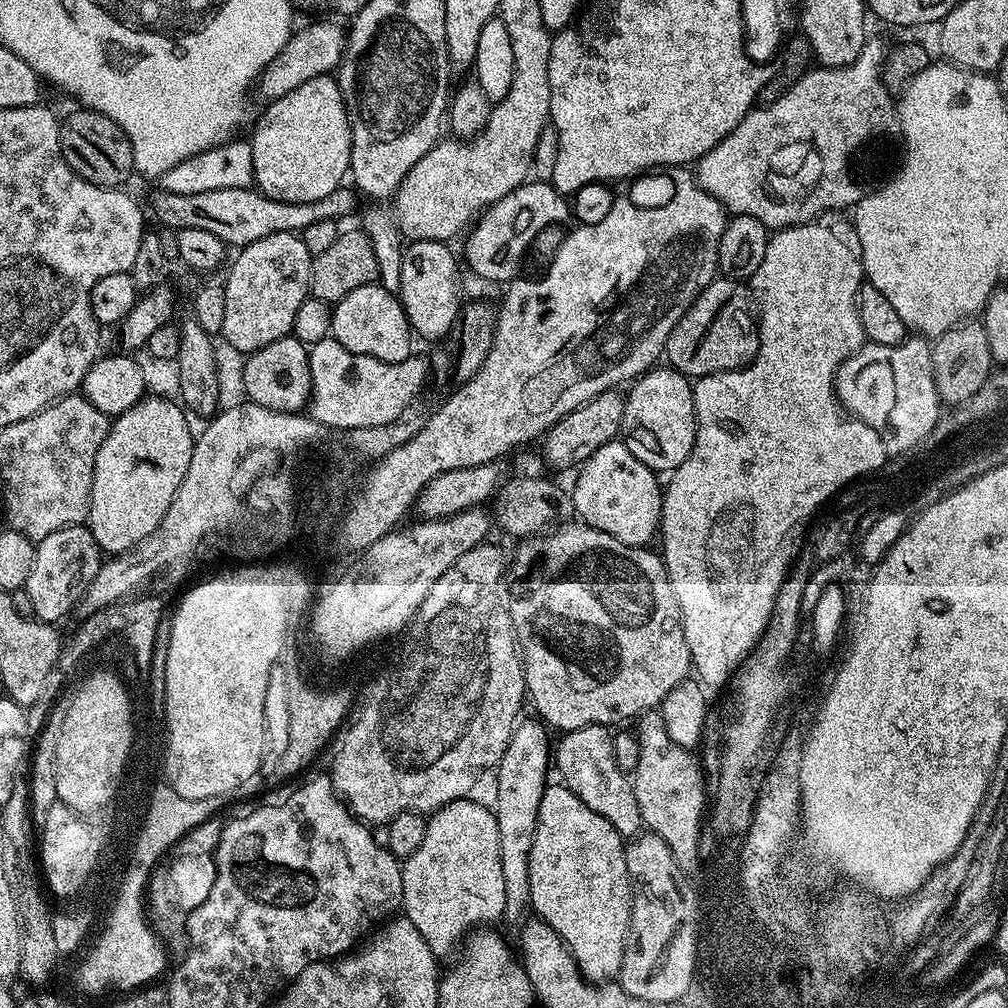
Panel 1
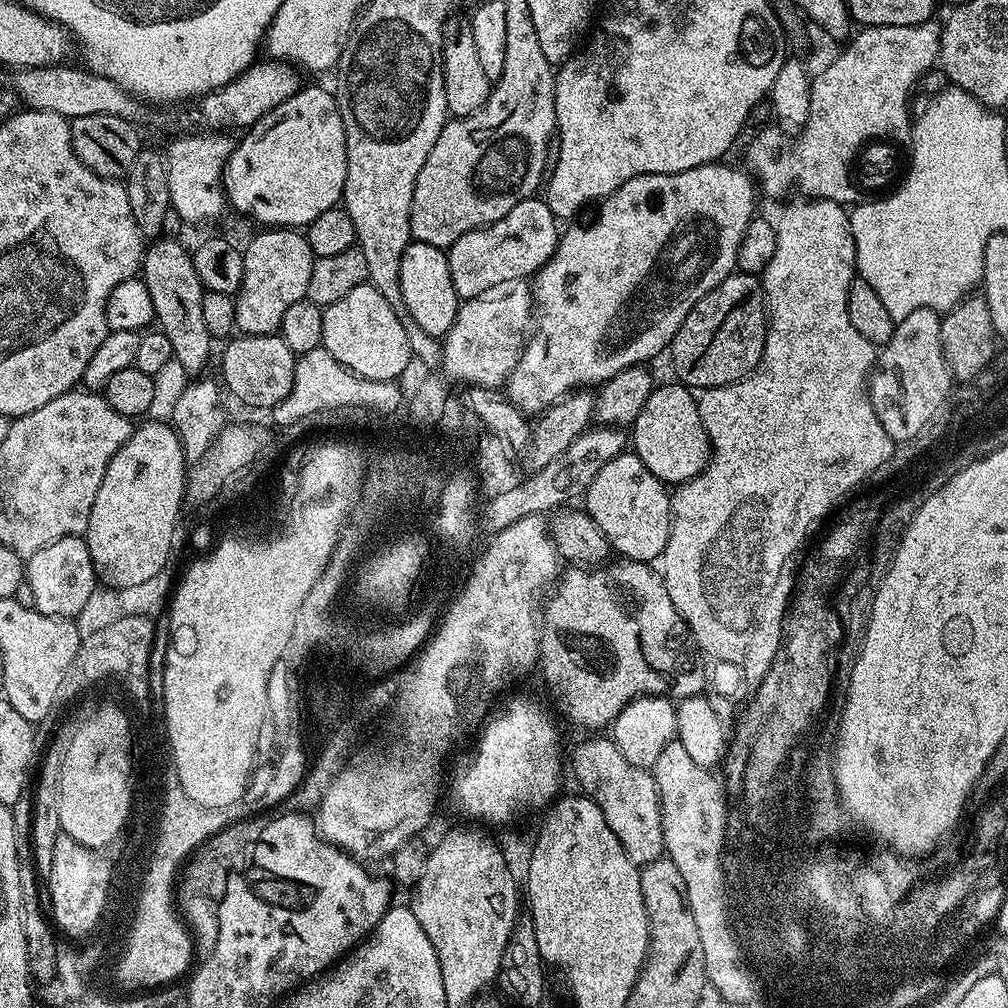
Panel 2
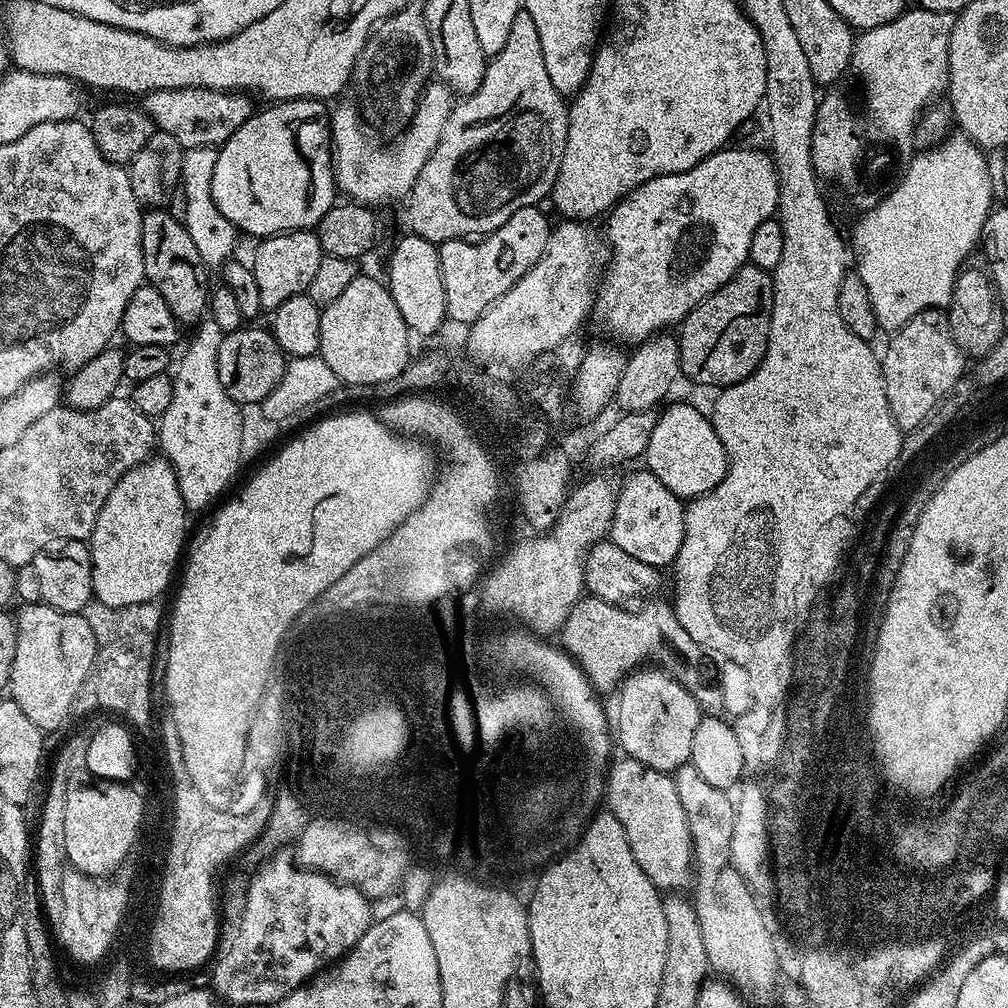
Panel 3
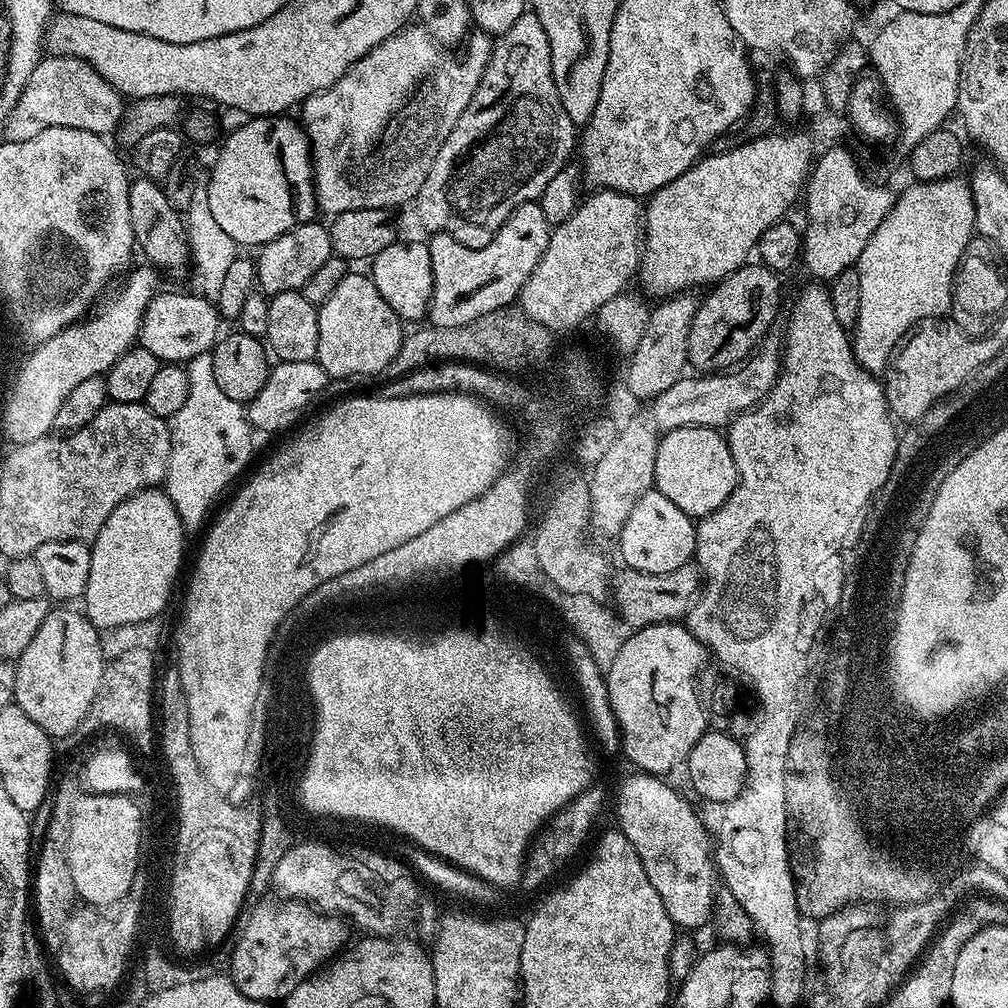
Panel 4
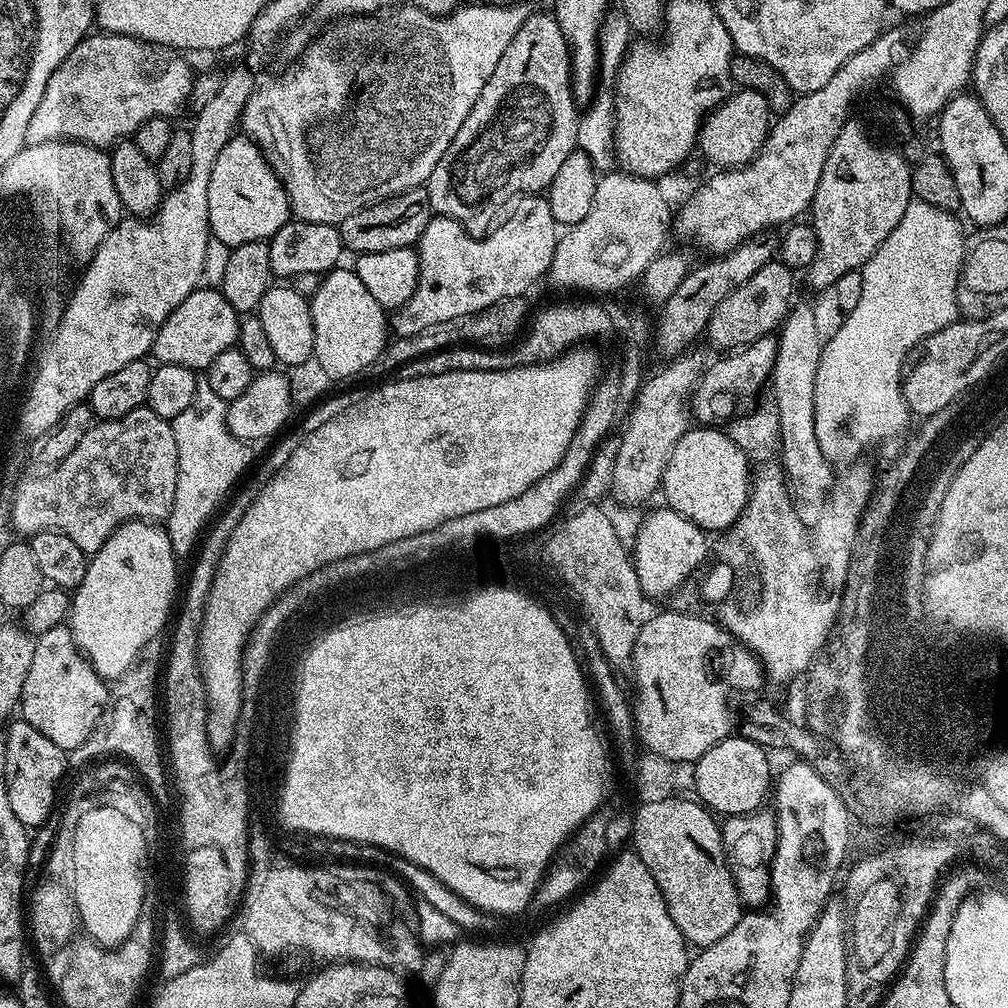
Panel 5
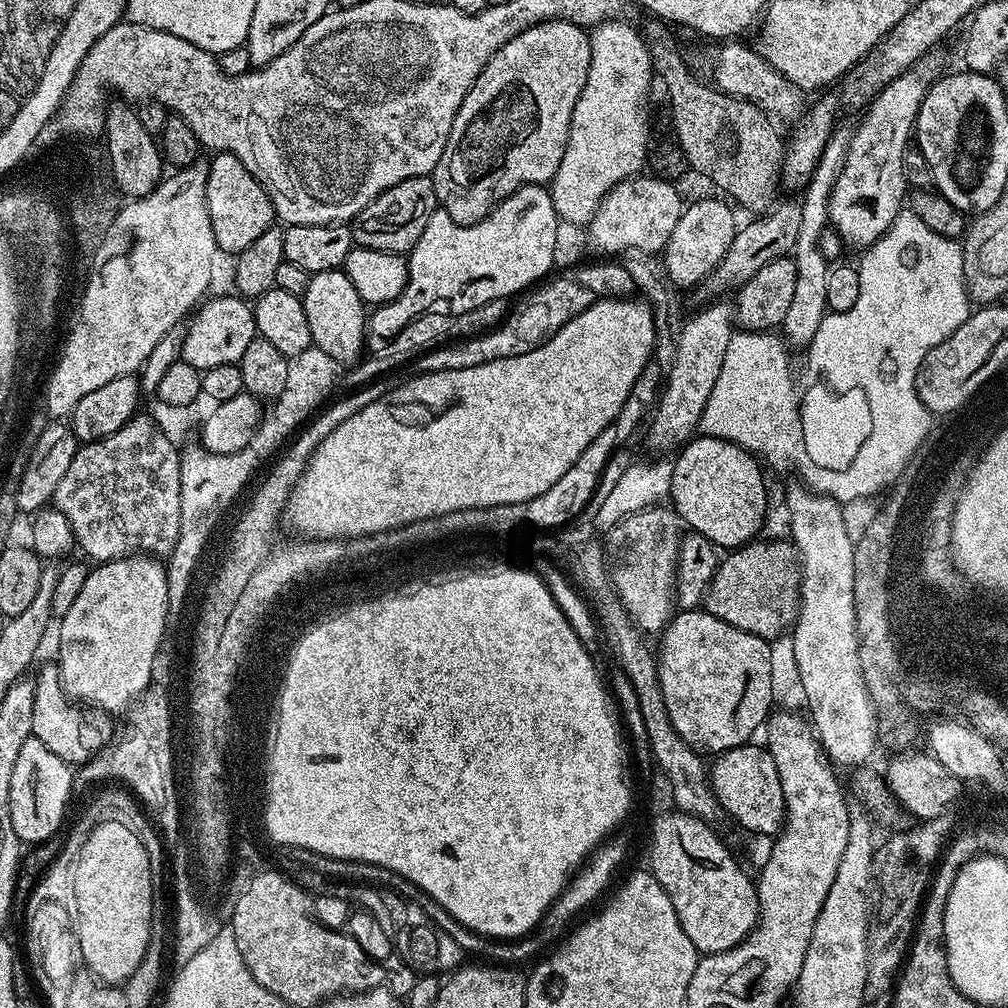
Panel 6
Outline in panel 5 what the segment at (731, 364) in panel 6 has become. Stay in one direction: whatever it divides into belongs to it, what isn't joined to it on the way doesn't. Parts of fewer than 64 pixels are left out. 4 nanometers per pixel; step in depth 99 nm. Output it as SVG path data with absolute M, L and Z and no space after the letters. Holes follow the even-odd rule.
M913 199L906 206L906 214L902 214L902 222L894 226L890 238L886 238L864 264L862 299L858 306L843 317L844 325L829 340L827 337L823 341L814 398L814 430L822 454L833 465L853 462L860 452L860 444L868 444L870 438L880 440L883 434L903 425L902 412L906 405L900 397L904 394L902 369L908 351L947 324L957 323L956 287L964 264L966 240L964 244L964 232L955 218L951 211Z

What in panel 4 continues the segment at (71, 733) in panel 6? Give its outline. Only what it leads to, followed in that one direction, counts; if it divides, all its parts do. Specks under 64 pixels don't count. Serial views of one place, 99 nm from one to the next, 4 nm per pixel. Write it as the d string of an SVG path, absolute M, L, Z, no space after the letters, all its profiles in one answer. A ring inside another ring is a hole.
M56 606L38 626L30 646L15 661L16 694L14 703L27 714L49 738L66 736L88 716L94 698L102 686L106 663L101 633L88 621L83 611L72 606Z

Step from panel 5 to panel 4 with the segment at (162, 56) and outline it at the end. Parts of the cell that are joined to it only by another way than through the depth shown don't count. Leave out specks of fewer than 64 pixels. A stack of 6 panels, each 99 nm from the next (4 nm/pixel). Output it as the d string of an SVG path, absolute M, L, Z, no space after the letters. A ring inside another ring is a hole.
M48 54L41 59L34 74L30 74L8 119L6 136L8 140L14 142L26 142L26 138L34 138L34 134L42 134L42 130L46 130L50 126L66 126L74 130L90 130L94 134L108 138L119 128L125 109L125 97L121 96L120 91L106 78L102 78L102 74L98 74L98 70L94 70L94 66L90 66L82 58Z

